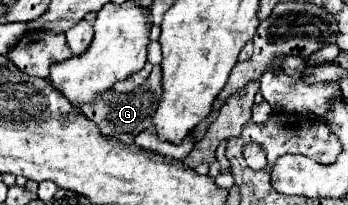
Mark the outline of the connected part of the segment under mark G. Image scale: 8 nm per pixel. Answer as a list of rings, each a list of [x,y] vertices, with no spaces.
[[[154,66],[148,80],[142,86],[138,86],[136,92],[128,92],[128,94],[116,94],[114,90],[104,92],[100,100],[92,100],[92,104],[78,104],[78,108],[88,120],[92,120],[100,128],[104,136],[112,136],[116,140],[122,140],[124,144],[132,144],[140,132],[152,126],[152,116],[160,98],[160,82],[162,82],[162,70],[160,66]]]

